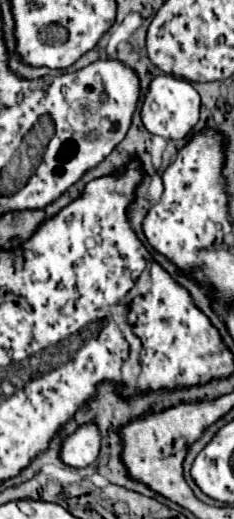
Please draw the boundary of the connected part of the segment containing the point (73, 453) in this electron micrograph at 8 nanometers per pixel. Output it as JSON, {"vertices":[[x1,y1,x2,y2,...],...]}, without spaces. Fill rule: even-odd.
{"vertices":[[95,422,81,424,61,442,61,460,73,468,85,468,95,462,101,446,99,426]]}

